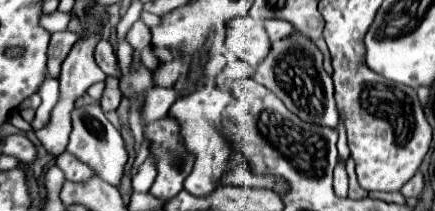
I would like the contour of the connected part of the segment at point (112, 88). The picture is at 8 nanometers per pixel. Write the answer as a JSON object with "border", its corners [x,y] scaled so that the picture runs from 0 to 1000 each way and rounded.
{"border":[[[246,370],[241,398],[246,398],[246,417],[241,417],[241,445],[232,464],[232,512],[241,540],[251,540],[251,531],[269,521],[274,483],[278,483],[278,427],[274,427],[269,370]]]}

